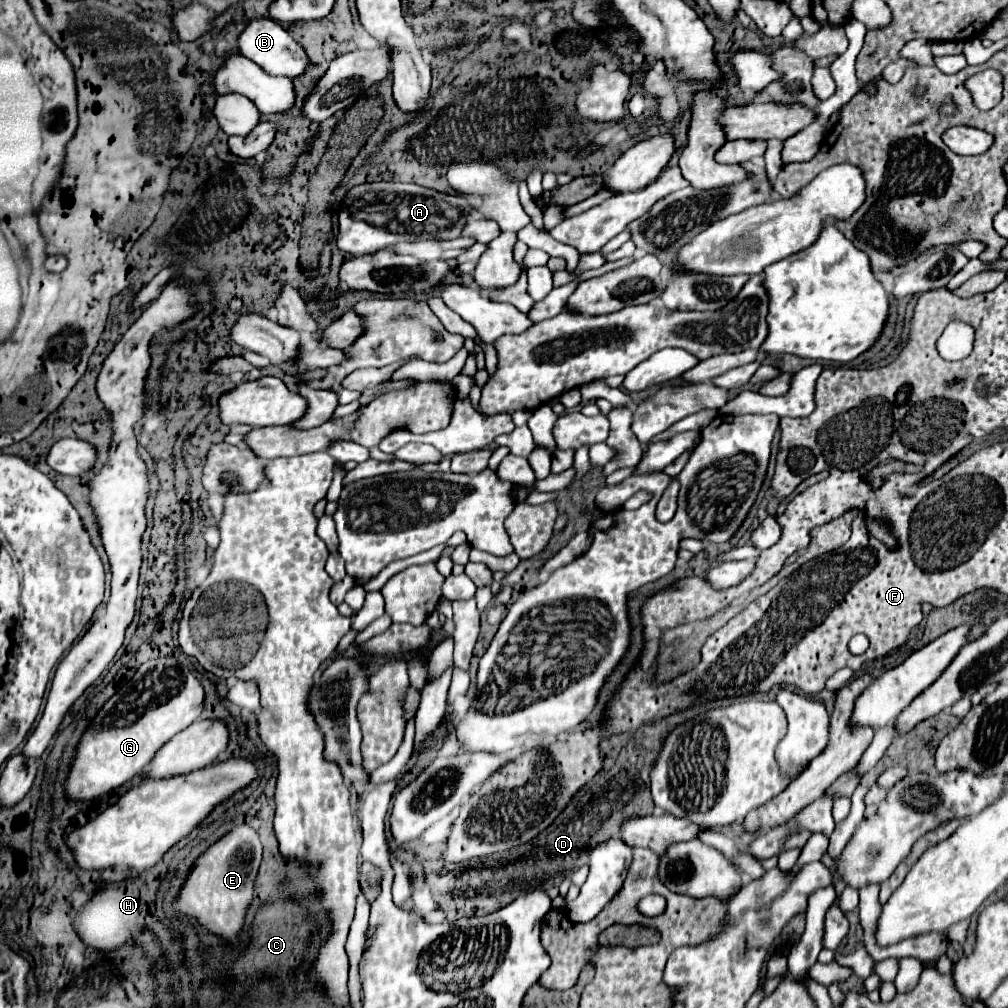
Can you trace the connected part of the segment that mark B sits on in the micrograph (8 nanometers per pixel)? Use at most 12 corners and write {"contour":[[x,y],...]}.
{"contour":[[252,18],[238,50],[272,76],[296,78],[304,48],[270,18]]}

